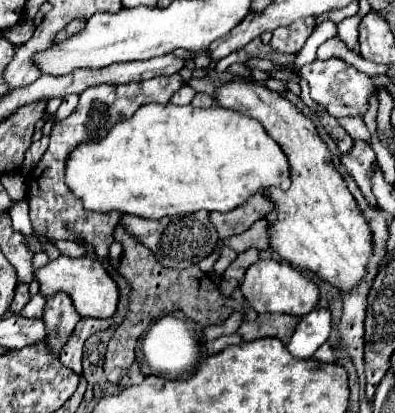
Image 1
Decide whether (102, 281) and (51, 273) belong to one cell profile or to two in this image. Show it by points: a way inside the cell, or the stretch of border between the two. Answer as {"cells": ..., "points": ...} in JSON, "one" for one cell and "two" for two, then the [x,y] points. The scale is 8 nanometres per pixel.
{"cells":"one","points":[[84,280]]}

